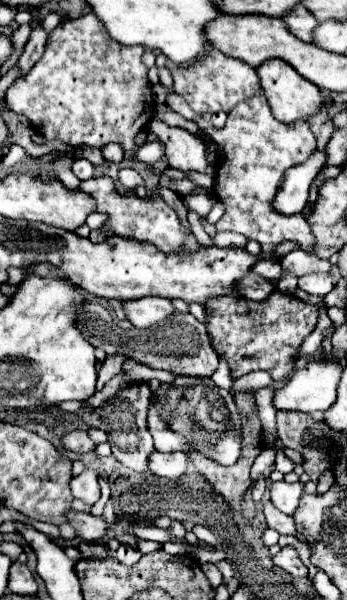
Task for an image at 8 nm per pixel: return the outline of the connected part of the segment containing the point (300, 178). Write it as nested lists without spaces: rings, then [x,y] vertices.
[[[316,152],[314,156],[310,156],[310,160],[306,164],[298,164],[298,166],[290,168],[284,174],[282,184],[272,200],[272,208],[286,216],[300,214],[304,210],[304,204],[308,202],[310,184],[316,178],[318,170],[324,166],[324,162],[326,162],[326,156]]]

